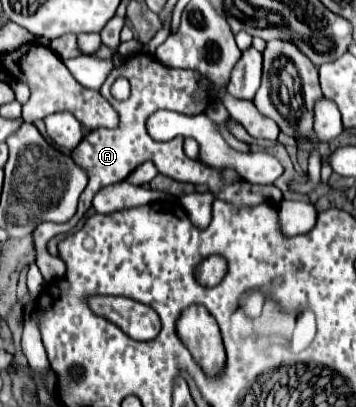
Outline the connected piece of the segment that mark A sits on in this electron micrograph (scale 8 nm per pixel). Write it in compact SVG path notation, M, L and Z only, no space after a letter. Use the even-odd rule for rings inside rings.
M136 52L128 58L124 58L122 66L120 68L114 68L110 72L110 76L106 78L106 82L102 84L100 88L100 94L112 104L112 108L120 114L120 124L118 128L114 130L106 130L106 128L100 128L100 130L94 130L90 134L86 134L82 138L82 142L78 144L78 148L70 154L72 160L76 160L76 164L80 164L86 172L88 172L88 186L86 190L82 192L80 196L80 202L78 202L78 212L74 214L72 220L64 222L64 224L54 224L54 222L44 222L44 224L38 224L34 228L34 242L36 242L36 264L40 269L42 276L46 282L52 282L55 279L61 278L66 272L66 265L63 260L58 256L49 254L46 248L46 242L50 238L54 238L56 234L66 234L70 232L78 220L86 214L86 210L92 206L92 198L94 194L104 188L104 186L110 186L110 184L116 184L116 182L122 182L124 178L128 178L128 174L138 168L142 162L150 160L160 174L168 176L168 178L174 178L174 180L180 180L180 182L190 182L190 184L206 184L210 186L218 198L226 200L228 202L228 186L222 184L220 180L220 170L214 170L214 168L206 168L202 166L200 162L196 160L190 160L184 150L182 150L182 142L184 138L182 136L176 136L172 138L170 142L154 142L148 134L146 134L146 118L150 114L154 114L156 110L176 110L180 114L202 114L206 110L206 104L196 104L194 102L194 96L198 92L198 82L200 82L202 74L200 72L194 72L194 70L172 70L164 64L160 64L156 60L154 54L146 54L146 52ZM124 76L128 82L130 82L130 88L132 88L132 94L128 100L120 102L116 98L112 98L110 94L110 86L116 78Z

